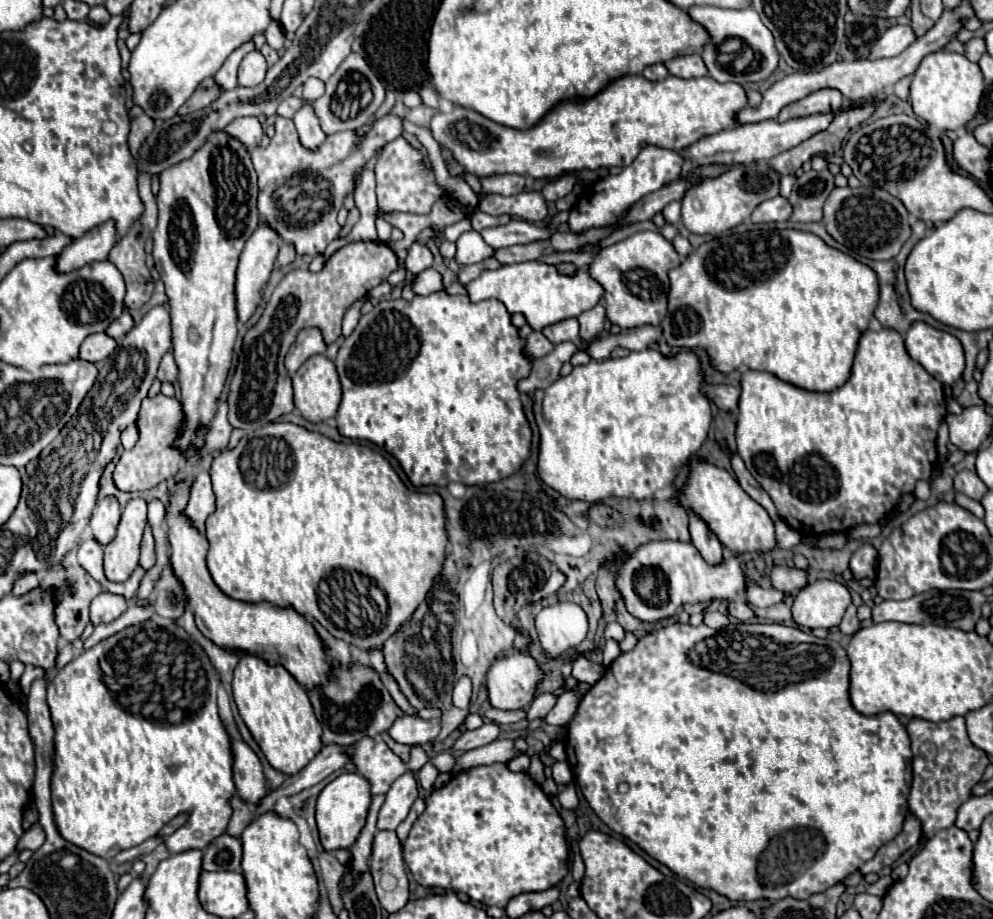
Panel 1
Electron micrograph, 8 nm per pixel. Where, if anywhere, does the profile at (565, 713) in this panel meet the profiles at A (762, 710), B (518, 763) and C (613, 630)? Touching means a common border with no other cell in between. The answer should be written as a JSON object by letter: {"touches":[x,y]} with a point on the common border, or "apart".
{"A":{"touches":[578,706]},"B":"apart","C":"apart"}

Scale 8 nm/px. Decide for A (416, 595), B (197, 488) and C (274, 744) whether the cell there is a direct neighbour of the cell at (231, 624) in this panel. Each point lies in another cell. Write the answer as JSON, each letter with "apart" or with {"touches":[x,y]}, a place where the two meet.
{"A":{"touches":[245,600]},"B":{"touches":[186,516]},"C":{"touches":[276,663]}}

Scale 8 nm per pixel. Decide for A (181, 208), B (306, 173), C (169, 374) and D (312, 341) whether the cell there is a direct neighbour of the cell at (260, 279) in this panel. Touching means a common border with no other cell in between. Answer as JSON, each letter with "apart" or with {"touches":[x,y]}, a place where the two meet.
{"A":{"touches":[236,271]},"B":{"touches":[272,228]},"C":"apart","D":"apart"}

